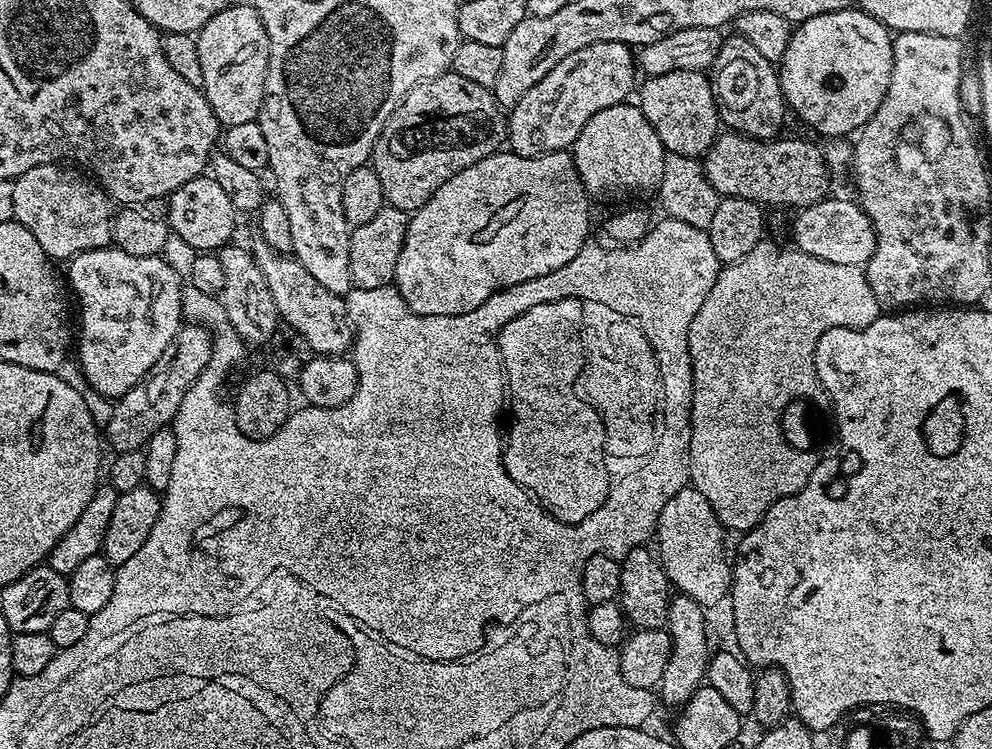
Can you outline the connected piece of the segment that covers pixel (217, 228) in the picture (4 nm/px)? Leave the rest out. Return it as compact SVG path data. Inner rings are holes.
M211 174L195 176L190 182L186 182L186 186L178 186L178 190L167 197L166 204L169 229L175 236L182 238L182 242L190 242L197 253L215 253L233 239L232 231L235 230L238 219L236 207L230 202L230 198L226 198L222 186L218 186Z

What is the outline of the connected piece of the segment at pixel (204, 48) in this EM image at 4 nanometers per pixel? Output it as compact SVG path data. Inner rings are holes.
M238 2L210 18L195 33L198 62L202 62L202 91L210 110L224 128L241 122L257 122L264 105L264 87L268 77L270 42L266 26L251 3Z

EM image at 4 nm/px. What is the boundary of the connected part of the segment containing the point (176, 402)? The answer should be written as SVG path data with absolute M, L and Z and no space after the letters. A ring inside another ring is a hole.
M191 323L189 326L181 327L180 331L172 339L172 344L166 346L166 350L162 350L162 358L158 358L158 362L154 362L152 371L148 373L144 379L137 382L125 396L119 397L115 401L116 404L107 413L108 425L103 425L102 432L106 437L106 444L113 449L113 453L122 452L139 452L147 445L149 438L154 434L158 434L158 430L169 427L175 420L178 410L182 406L182 398L186 398L186 390L190 390L190 386L202 374L202 370L210 362L212 357L212 338L213 333L207 327L197 323Z

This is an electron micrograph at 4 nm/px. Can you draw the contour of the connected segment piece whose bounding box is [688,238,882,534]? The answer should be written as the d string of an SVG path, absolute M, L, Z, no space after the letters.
M771 239L760 241L746 258L738 258L738 262L725 264L720 269L714 286L710 286L710 294L706 294L706 302L694 314L694 322L690 322L690 358L692 359L692 433L690 434L690 450L688 451L688 478L691 487L697 488L706 497L706 502L714 510L725 529L736 531L736 534L749 532L778 502L787 496L793 496L801 492L808 485L810 474L816 469L818 457L812 452L803 452L800 447L793 446L785 438L780 429L780 415L784 413L784 407L793 402L809 402L816 395L821 395L820 379L816 376L816 343L822 334L831 328L865 328L870 326L882 315L879 302L874 298L874 290L870 290L868 274L864 268L858 266L838 266L834 262L822 262L822 258L814 258L805 252L797 252L795 247L779 248L771 244Z

